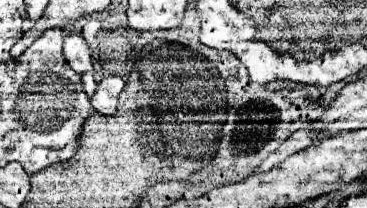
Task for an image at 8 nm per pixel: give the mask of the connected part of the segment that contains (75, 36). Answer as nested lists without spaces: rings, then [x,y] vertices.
[[[65,32],[63,52],[65,52],[65,60],[71,64],[75,72],[83,74],[91,68],[91,50],[81,32]]]

